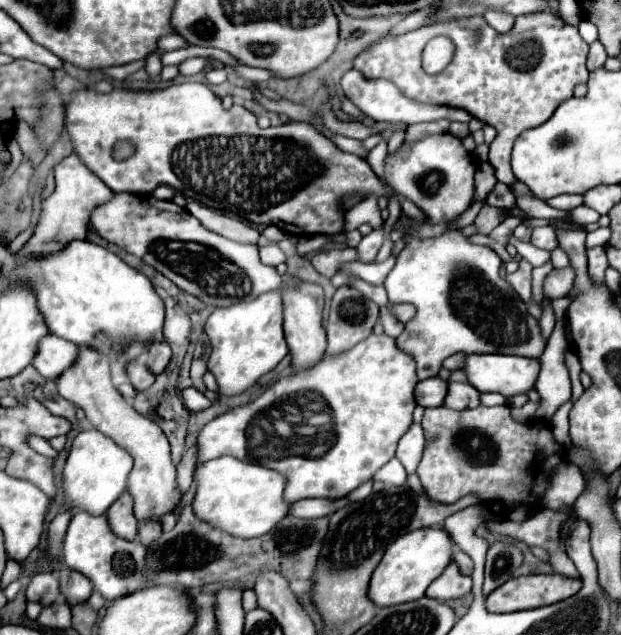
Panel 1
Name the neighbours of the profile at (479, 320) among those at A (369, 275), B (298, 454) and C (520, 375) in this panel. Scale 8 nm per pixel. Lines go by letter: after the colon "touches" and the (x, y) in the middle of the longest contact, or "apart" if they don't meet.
A: touches (389, 271)
B: touches (408, 356)
C: touches (504, 354)

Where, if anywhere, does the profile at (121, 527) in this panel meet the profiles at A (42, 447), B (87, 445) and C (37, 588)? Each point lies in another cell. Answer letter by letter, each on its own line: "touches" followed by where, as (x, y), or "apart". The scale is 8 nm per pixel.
A: apart
B: touches (114, 501)
C: apart

